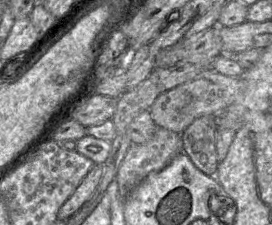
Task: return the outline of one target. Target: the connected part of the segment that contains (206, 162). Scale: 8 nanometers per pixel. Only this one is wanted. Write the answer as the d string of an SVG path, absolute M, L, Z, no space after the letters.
M215 115L195 119L183 132L183 152L207 176L215 176L218 169L216 151L217 122Z

